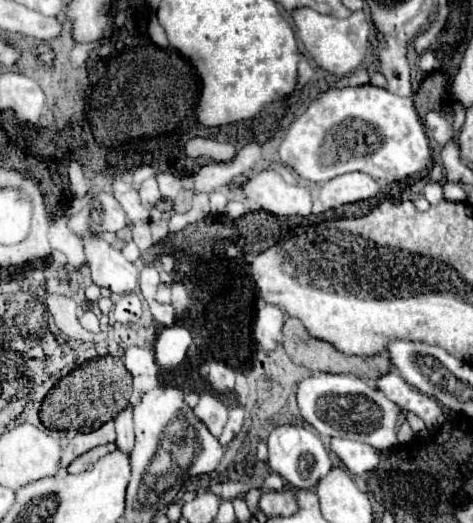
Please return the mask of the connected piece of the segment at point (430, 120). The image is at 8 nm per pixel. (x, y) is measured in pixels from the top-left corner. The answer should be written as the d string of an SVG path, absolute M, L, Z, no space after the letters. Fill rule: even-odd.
M432 110L426 116L426 128L432 132L438 146L444 146L452 138L452 124L450 120L446 120L446 114L440 110Z

